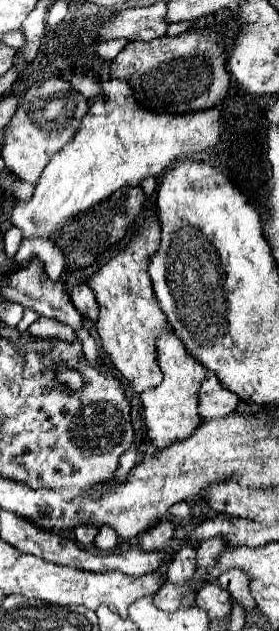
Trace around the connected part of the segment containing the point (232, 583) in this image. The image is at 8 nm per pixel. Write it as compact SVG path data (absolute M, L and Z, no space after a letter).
M229 569L225 573L219 575L217 583L227 589L243 607L247 613L251 613L255 609L255 603L253 603L253 597L249 593L249 587L247 587L247 575L241 571L241 569Z

